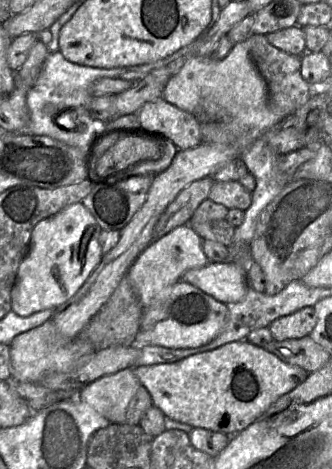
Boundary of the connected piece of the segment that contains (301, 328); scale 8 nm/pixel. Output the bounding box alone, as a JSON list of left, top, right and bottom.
[269,307,316,341]

